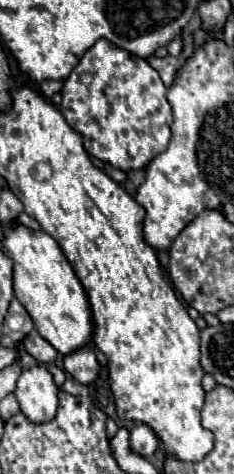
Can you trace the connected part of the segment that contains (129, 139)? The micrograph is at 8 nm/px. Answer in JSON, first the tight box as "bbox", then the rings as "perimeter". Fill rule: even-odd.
{"bbox":[60,39,172,171],"perimeter":[[[100,39],[92,49],[86,51],[86,55],[74,67],[70,77],[64,81],[60,111],[66,117],[68,125],[82,137],[84,149],[90,155],[122,171],[146,167],[158,153],[168,147],[170,141],[172,107],[166,101],[166,87],[158,71],[152,69],[148,61],[118,49],[104,39]]]}

